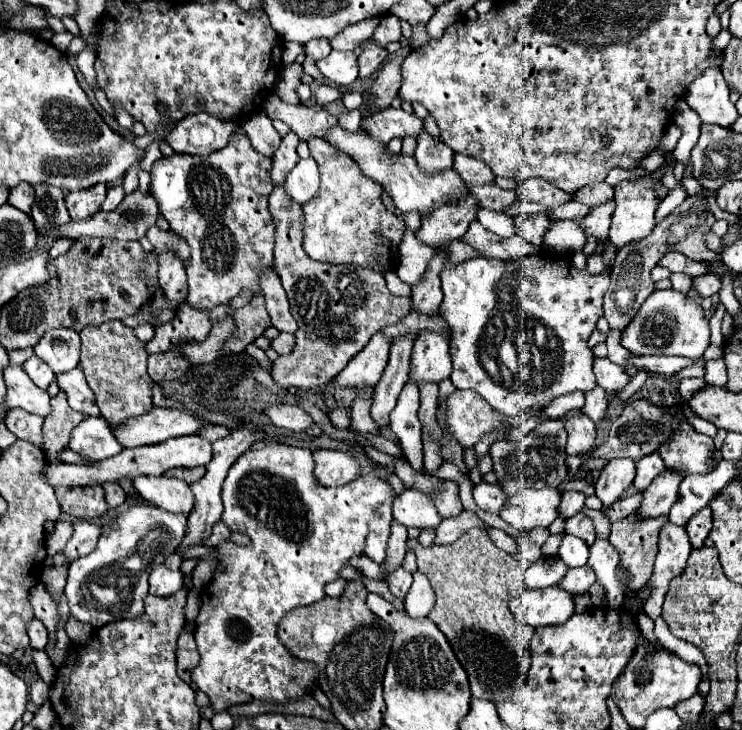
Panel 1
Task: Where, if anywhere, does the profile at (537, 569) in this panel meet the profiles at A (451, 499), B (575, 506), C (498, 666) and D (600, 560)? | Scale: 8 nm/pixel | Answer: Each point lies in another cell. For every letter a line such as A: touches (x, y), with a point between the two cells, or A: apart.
A: apart
B: apart
C: touches (525, 576)
D: apart

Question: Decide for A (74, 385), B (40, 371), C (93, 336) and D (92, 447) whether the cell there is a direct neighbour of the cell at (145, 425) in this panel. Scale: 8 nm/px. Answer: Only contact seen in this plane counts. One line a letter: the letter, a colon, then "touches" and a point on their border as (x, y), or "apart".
A: apart
B: apart
C: touches (133, 416)
D: touches (115, 437)

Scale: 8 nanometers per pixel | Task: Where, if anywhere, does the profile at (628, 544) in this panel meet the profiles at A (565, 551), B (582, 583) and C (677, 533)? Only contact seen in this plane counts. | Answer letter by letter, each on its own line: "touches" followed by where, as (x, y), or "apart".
A: apart
B: apart
C: touches (656, 554)

